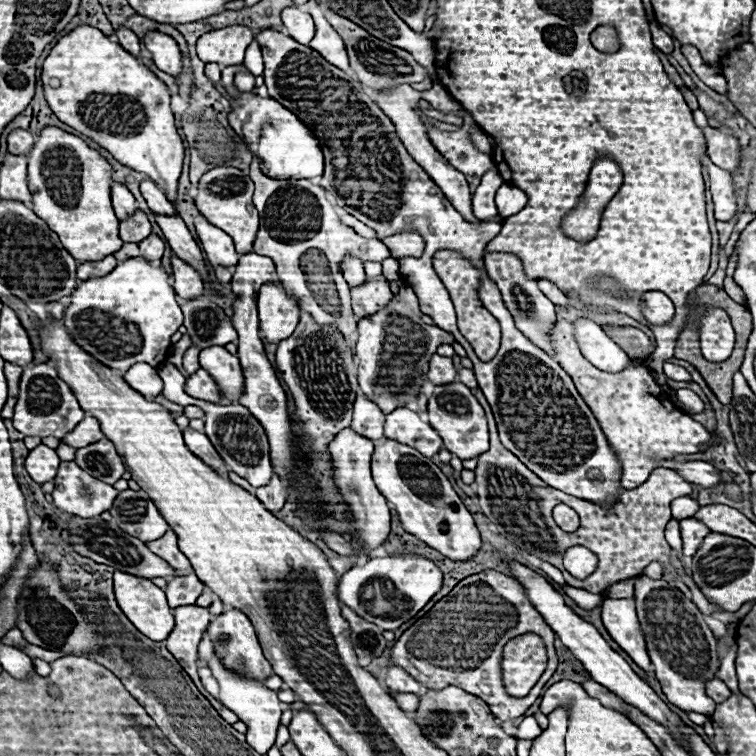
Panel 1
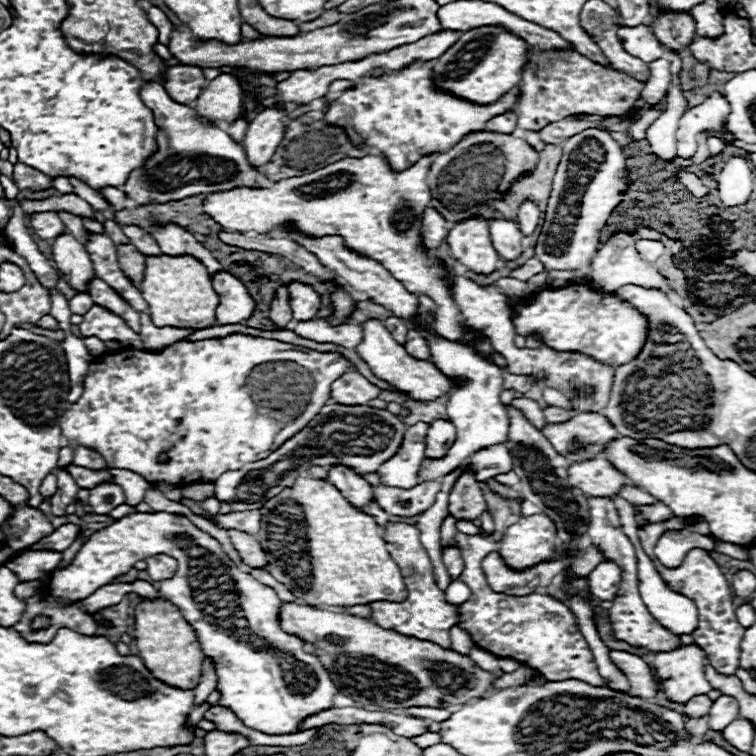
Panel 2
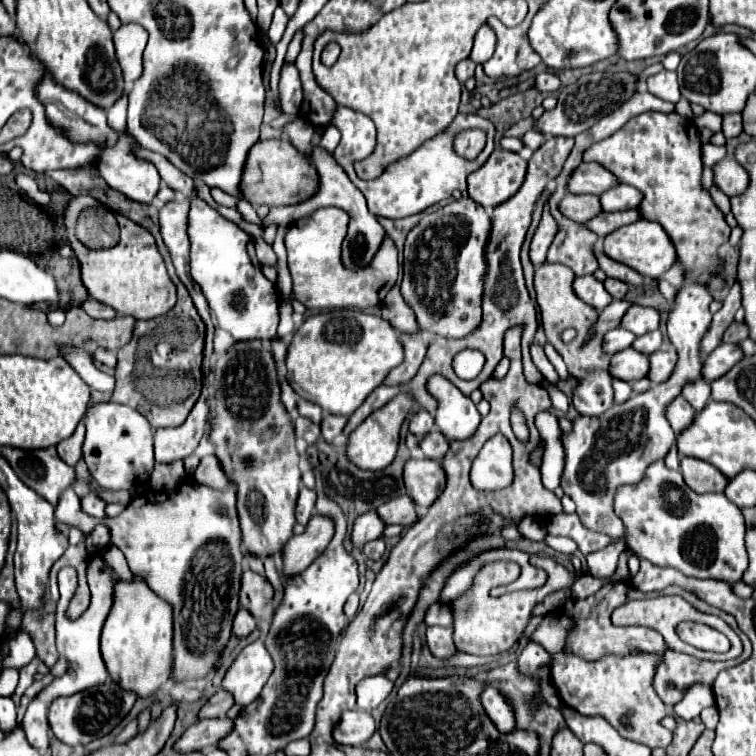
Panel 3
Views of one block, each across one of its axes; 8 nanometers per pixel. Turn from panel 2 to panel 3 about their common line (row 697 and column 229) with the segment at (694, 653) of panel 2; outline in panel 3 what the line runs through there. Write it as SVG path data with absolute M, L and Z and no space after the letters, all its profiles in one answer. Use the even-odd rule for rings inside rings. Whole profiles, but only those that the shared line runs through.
M256 640L242 648L238 658L230 664L222 690L228 690L234 698L234 704L248 706L254 702L272 674L272 658L264 648L262 640Z

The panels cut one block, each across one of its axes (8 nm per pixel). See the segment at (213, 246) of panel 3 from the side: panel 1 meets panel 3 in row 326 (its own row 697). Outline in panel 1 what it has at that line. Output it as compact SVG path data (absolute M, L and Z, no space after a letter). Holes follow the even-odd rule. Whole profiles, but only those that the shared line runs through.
M212 656L212 660L210 660L208 666L210 666L214 678L216 678L218 684L220 684L220 702L222 702L226 708L230 708L232 712L236 712L242 722L246 722L246 726L248 726L246 742L248 742L258 754L266 754L266 752L274 746L276 730L278 730L278 726L280 726L280 716L282 716L282 702L278 700L276 692L264 688L264 686L262 686L260 682L256 682L256 680L238 676L238 674L234 674L234 672L228 672L228 670L220 664L218 656Z

